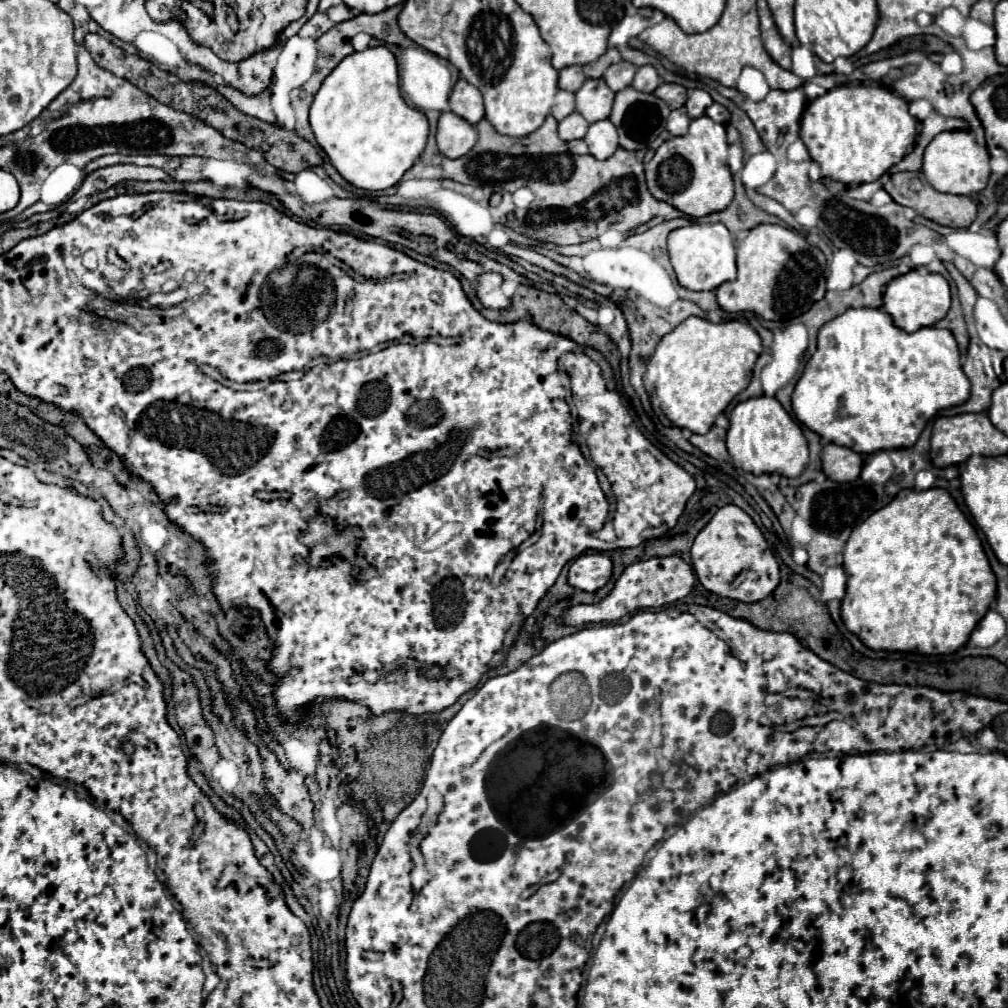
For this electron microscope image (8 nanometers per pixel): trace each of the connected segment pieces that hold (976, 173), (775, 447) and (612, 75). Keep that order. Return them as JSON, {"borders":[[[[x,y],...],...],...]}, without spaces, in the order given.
{"borders":[[[[943,131],[925,149],[923,175],[929,185],[941,193],[973,195],[985,189],[989,181],[989,153],[975,141],[973,131]]],[[[753,397],[739,403],[729,415],[727,449],[735,467],[747,473],[779,473],[785,477],[799,477],[809,461],[807,441],[801,427],[791,419],[791,415],[781,407],[775,397]]],[[[621,61],[621,63],[611,65],[611,67],[605,71],[603,81],[609,85],[609,89],[611,89],[611,91],[615,91],[615,93],[617,93],[617,91],[621,91],[621,89],[625,89],[625,87],[629,87],[629,85],[631,85],[635,71],[637,71],[637,67],[635,67],[633,63]]]]}

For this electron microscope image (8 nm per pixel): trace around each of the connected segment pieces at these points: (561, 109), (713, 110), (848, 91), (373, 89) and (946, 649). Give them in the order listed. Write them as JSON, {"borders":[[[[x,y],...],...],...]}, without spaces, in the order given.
{"borders":[[[[559,91],[557,97],[555,97],[555,105],[553,105],[553,109],[551,109],[551,115],[553,115],[557,121],[561,121],[561,119],[565,119],[567,115],[571,115],[573,109],[575,109],[575,95],[569,93],[569,91]]],[[[713,103],[705,113],[707,113],[713,121],[717,121],[717,123],[727,123],[727,121],[729,121],[729,111],[727,111],[723,105],[719,105],[719,103]]],[[[843,84],[807,103],[801,117],[801,139],[821,167],[821,175],[849,183],[877,181],[913,151],[917,119],[909,115],[907,101],[876,84]]],[[[369,47],[361,53],[351,53],[345,57],[323,81],[315,95],[309,111],[309,123],[321,149],[329,155],[331,165],[341,173],[341,177],[367,191],[383,191],[399,183],[403,173],[413,166],[417,157],[423,153],[429,123],[421,111],[411,109],[399,93],[399,75],[395,55],[387,47]]],[[[903,489],[895,499],[853,529],[845,551],[847,593],[841,601],[841,619],[863,645],[875,651],[911,651],[947,655],[969,641],[971,631],[989,611],[995,593],[995,573],[989,567],[975,527],[961,513],[945,489]]]]}

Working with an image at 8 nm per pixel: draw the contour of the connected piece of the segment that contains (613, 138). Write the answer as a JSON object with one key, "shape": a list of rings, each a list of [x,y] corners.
{"shape":[[[609,119],[593,123],[585,135],[585,143],[589,145],[589,153],[593,157],[609,159],[619,147],[615,125]]]}

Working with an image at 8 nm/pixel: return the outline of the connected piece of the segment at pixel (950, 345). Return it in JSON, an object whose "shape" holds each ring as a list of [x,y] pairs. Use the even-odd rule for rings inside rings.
{"shape":[[[869,307],[847,309],[819,329],[817,351],[807,361],[791,395],[793,413],[805,427],[819,433],[823,441],[849,447],[855,453],[911,447],[937,411],[967,399],[969,379],[961,369],[959,347],[949,329],[923,327],[917,333],[905,333],[893,325],[889,313]]]}

